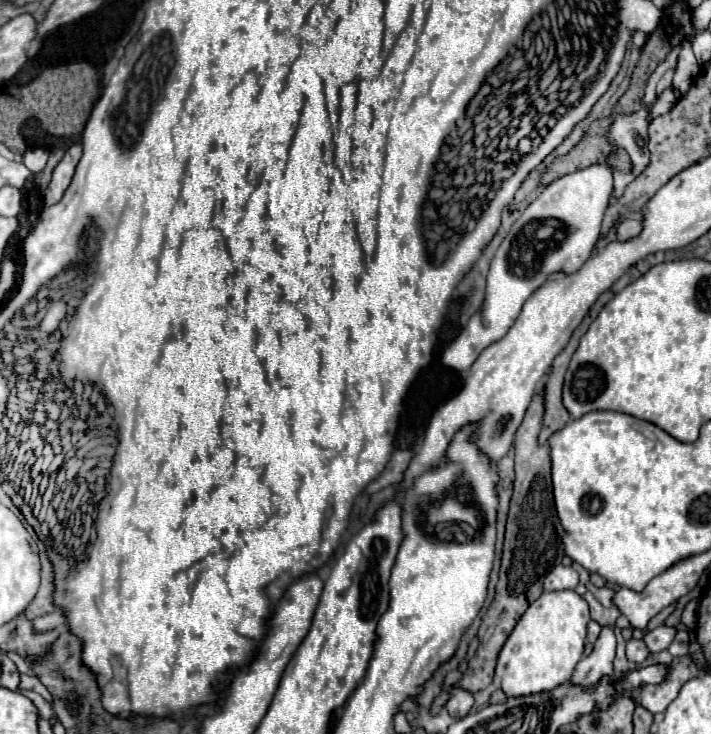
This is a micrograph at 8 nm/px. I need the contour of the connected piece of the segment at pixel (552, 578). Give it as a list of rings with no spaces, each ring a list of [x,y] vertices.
[[[556,566],[544,580],[546,590],[574,590],[578,586],[578,572],[570,566]]]

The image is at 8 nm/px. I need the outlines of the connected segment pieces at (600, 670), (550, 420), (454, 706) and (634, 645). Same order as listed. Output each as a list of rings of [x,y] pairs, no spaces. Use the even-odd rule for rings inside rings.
[[[604,626],[600,632],[600,638],[594,644],[594,650],[590,656],[582,658],[574,674],[570,678],[572,684],[580,684],[582,688],[592,688],[592,684],[598,684],[600,678],[612,676],[612,660],[616,652],[616,638],[610,626]]]
[[[590,314],[582,320],[582,324],[574,330],[568,346],[556,356],[556,360],[552,364],[552,374],[544,380],[544,386],[546,386],[546,390],[544,390],[546,392],[546,414],[544,414],[544,428],[540,432],[540,444],[546,444],[546,440],[554,432],[564,428],[570,420],[570,414],[562,404],[562,382],[564,382],[564,374],[566,374],[566,368],[570,364],[570,358],[572,358],[574,350],[578,348],[578,340],[588,330],[592,320],[594,318]]]
[[[452,686],[452,688],[448,688],[448,692],[450,692],[450,698],[446,702],[448,714],[454,718],[464,718],[470,712],[470,708],[474,706],[474,696],[460,686]]]
[[[628,640],[628,646],[626,646],[626,656],[630,662],[636,662],[636,664],[642,664],[646,658],[648,658],[650,650],[646,648],[644,640]]]

